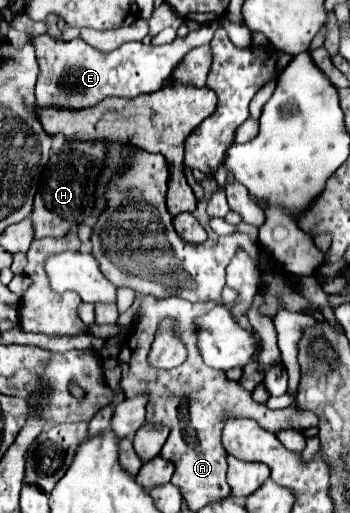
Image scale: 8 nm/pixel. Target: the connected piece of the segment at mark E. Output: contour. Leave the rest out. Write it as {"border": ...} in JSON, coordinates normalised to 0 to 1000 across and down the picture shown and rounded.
{"border":[[[620,43],[586,47],[557,62],[540,62],[534,74],[500,74],[489,86],[443,90],[409,82],[357,82],[323,101],[289,101],[231,74],[203,82],[169,82],[146,70],[100,70],[94,94],[111,121],[111,152],[100,168],[100,191],[111,207],[151,203],[174,211],[254,211],[283,203],[306,187],[334,191],[386,191],[397,183],[449,179],[471,168],[483,148],[506,136],[523,121],[529,105],[563,90],[597,86],[614,58],[626,55]]]}

